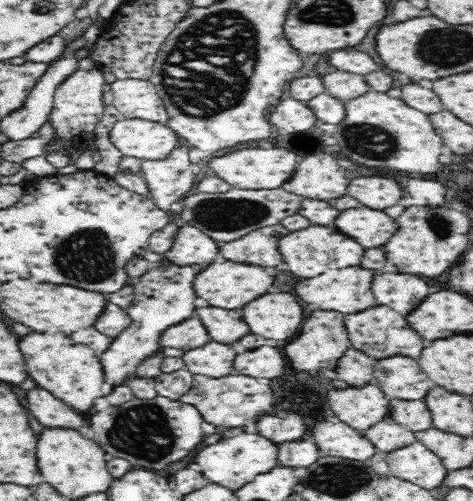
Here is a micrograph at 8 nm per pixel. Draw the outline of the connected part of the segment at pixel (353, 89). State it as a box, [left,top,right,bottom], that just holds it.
[321,71,370,101]

